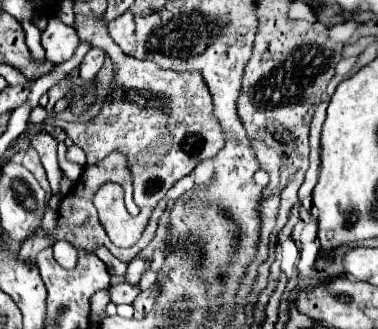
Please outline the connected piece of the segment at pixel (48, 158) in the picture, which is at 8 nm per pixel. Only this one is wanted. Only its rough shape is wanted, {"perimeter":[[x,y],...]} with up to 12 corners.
{"perimeter":[[41,132],[33,148],[41,156],[53,196],[61,194],[61,168],[57,164],[57,140]]}

